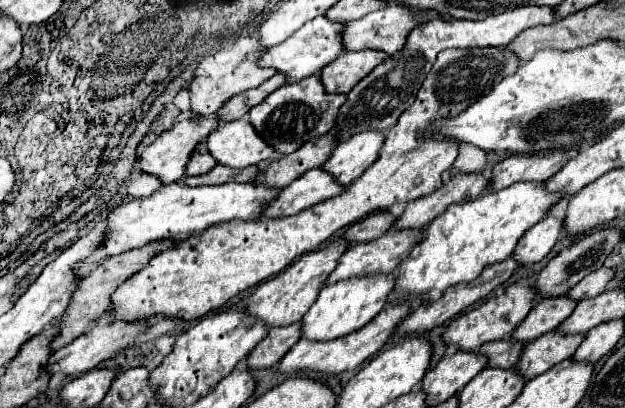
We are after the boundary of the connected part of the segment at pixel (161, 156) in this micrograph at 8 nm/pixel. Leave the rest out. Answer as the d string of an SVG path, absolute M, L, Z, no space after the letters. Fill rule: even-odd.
M210 114L210 118L184 118L180 120L172 130L166 130L162 132L140 156L140 170L148 172L148 174L154 174L162 180L162 184L172 184L172 182L178 182L184 172L186 172L186 162L190 160L190 154L194 150L194 146L198 146L200 140L206 140L208 134L212 130L216 130L218 126L218 114Z

